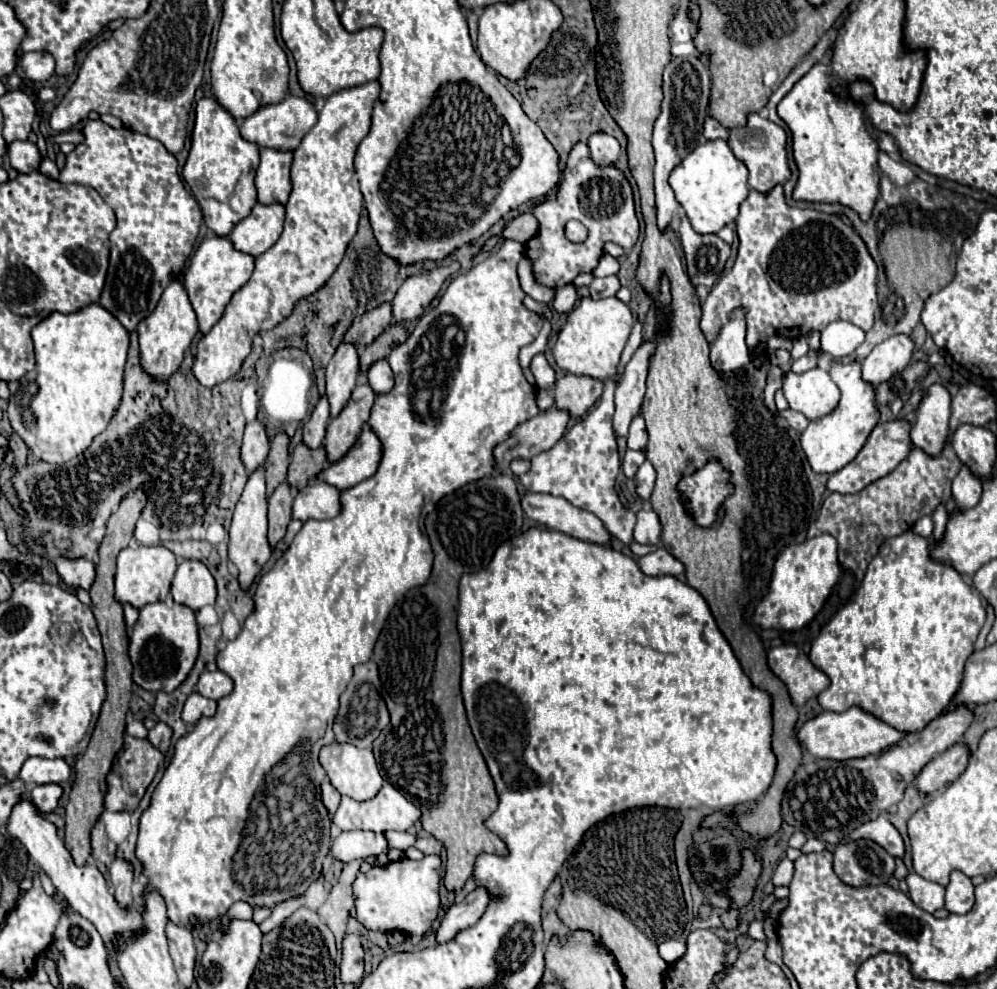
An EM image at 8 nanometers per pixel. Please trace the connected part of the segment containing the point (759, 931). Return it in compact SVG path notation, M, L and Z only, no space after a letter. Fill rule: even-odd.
M755 919L755 921L751 921L749 923L749 929L747 929L747 935L751 937L751 939L759 939L759 941L767 941L765 939L765 933L763 933L763 921L765 919Z

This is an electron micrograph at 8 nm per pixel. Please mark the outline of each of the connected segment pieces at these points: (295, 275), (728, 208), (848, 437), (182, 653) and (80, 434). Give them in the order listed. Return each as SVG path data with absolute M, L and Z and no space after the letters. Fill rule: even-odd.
M373 81L343 89L325 99L319 121L293 153L293 191L285 205L285 229L279 241L255 259L251 279L233 295L225 315L213 329L199 339L193 375L201 385L215 387L233 377L249 355L253 337L283 323L293 313L295 303L317 293L339 267L347 243L357 233L363 209L363 195L353 179L353 159L357 145L369 133L377 97L379 83Z
M711 139L705 145L695 147L683 163L669 177L671 189L677 201L685 209L693 229L697 233L717 233L721 227L737 219L739 205L749 195L747 167L733 155L725 139Z
M833 363L829 375L841 389L841 401L831 415L815 419L807 425L807 429L801 433L801 445L811 469L815 473L831 475L835 471L841 471L847 463L855 459L855 455L861 451L863 443L867 441L871 427L875 427L875 423L879 421L879 411L873 399L873 387L861 379L859 363L849 363L849 365Z
M173 599L151 603L139 611L139 619L131 633L129 657L133 663L133 681L151 691L171 693L177 689L195 665L199 653L199 637L195 613L189 607L179 607Z
M91 303L91 305L85 305L83 309L75 311L75 313L59 313L59 311L53 311L49 317L45 317L41 323L37 323L31 331L31 337L33 337L33 343L35 343L35 371L29 371L27 375L23 375L21 379L17 381L9 381L9 389L11 389L11 399L9 399L9 419L11 419L11 425L13 429L23 437L23 441L29 445L31 453L41 459L41 461L47 461L47 463L65 463L67 459L73 459L75 455L79 455L79 451L85 451L89 447L89 443L93 441L95 435L99 435L101 431L107 429L115 409L119 407L121 403L121 395L123 395L123 367L125 367L125 361L127 361L127 349L129 349L129 331L117 321L115 315L111 315L105 307L101 307L99 303Z

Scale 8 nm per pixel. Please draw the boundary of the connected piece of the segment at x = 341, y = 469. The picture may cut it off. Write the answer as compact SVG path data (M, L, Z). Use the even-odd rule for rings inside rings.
M363 427L357 443L349 449L349 453L333 465L327 465L319 475L323 481L339 487L349 489L375 475L383 457L383 443L371 427Z

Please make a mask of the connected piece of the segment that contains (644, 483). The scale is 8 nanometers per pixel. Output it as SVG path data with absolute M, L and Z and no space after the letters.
M645 461L645 463L639 467L639 471L637 471L637 475L635 475L635 485L637 485L637 495L639 495L639 499L649 501L651 491L653 491L653 485L655 485L655 469L653 469L653 465L651 465L649 461Z

